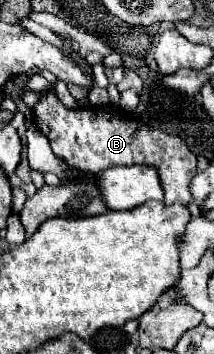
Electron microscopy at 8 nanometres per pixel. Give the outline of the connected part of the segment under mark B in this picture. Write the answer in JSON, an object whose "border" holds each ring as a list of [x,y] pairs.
{"border":[[[51,91],[43,93],[43,97],[35,103],[33,115],[35,125],[49,139],[51,151],[65,159],[71,167],[77,167],[79,171],[103,171],[117,165],[153,165],[157,167],[165,189],[165,205],[173,205],[177,201],[189,205],[193,201],[189,185],[197,173],[197,159],[181,137],[149,129],[141,123],[131,123],[113,107],[69,109]]]}

